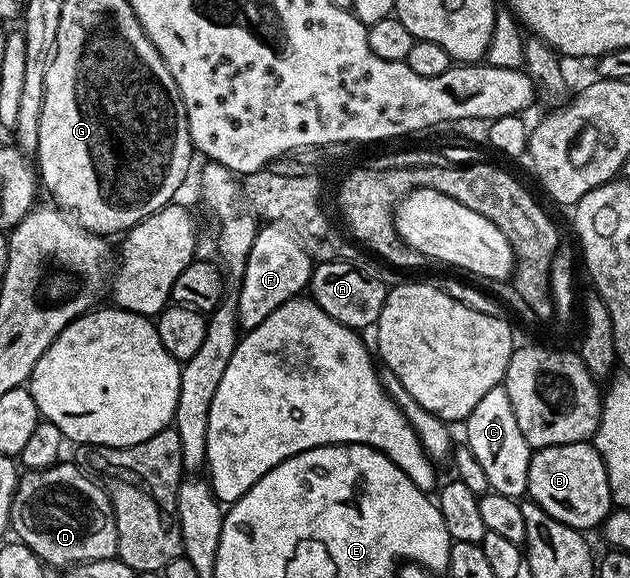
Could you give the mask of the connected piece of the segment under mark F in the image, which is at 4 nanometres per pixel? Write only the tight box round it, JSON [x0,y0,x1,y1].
[235,223,313,331]

